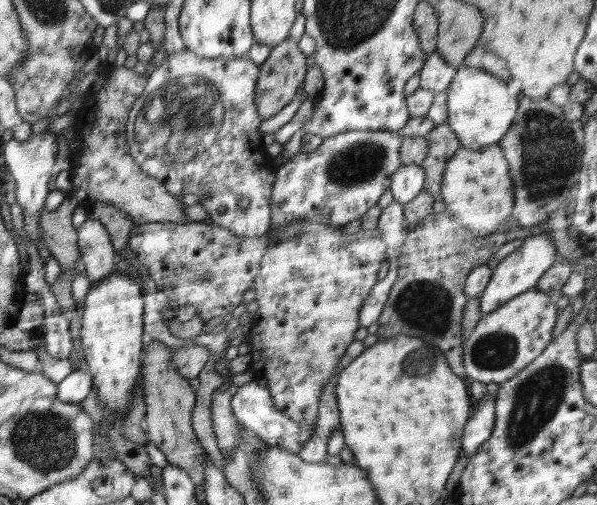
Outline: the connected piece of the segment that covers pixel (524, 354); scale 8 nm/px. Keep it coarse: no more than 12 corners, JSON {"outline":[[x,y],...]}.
{"outline":[[537,288],[481,316],[466,378],[512,379],[552,342],[555,296]]}

